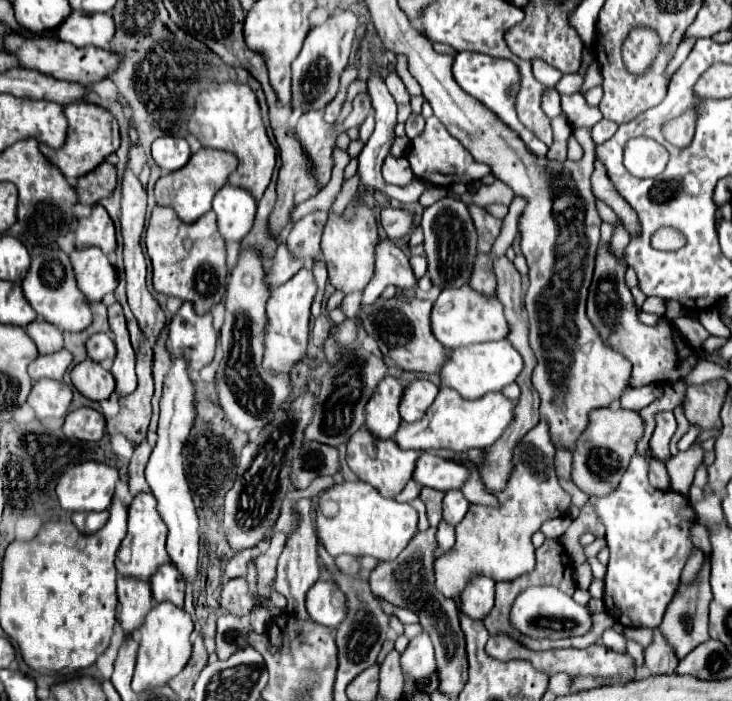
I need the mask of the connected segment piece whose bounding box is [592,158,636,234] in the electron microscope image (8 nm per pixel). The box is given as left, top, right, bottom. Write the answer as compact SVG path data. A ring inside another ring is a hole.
M596 158L594 160L594 172L592 172L592 190L598 198L602 198L622 220L624 226L632 232L636 232L636 212L632 212L632 208L628 208L628 204L624 204L624 198L616 192L614 184L610 182L610 178L606 176L606 168L604 164Z

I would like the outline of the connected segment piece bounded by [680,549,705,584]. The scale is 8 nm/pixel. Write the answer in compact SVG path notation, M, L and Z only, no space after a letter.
M694 549L683 568L680 578L682 583L687 584L688 582L696 579L704 558L705 555L701 553L700 550Z

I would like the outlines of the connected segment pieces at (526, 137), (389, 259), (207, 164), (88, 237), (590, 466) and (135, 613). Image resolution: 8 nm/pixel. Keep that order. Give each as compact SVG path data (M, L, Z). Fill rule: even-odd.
M463 51L455 55L452 72L454 72L454 78L460 84L460 88L464 92L468 92L470 96L474 96L476 100L480 100L486 108L490 108L506 126L516 130L532 152L536 152L538 156L544 156L548 152L548 146L534 132L530 132L516 116L516 110L514 110L514 88L518 84L518 68L516 68L516 64L512 60L492 58L492 56L478 52Z
M386 238L386 240L380 240L380 244L378 244L376 274L374 274L372 282L368 284L368 288L364 290L360 306L368 306L368 304L376 302L388 284L394 284L402 290L416 290L418 280L408 264L408 258L404 256L404 252Z
M200 148L196 154L192 154L188 164L180 168L180 172L166 174L156 182L156 204L172 208L182 222L192 224L212 208L212 198L226 184L226 178L232 172L232 168L236 168L236 156L232 152Z
M96 204L92 208L92 214L86 218L80 218L76 228L76 248L88 248L88 246L98 246L104 250L104 254L114 252L116 248L116 232L114 232L114 224L108 216L108 212Z
M592 410L588 416L586 430L572 448L572 482L588 496L602 496L604 492L616 488L630 464L630 458L634 456L634 446L640 438L642 428L644 426L640 424L638 412L634 410Z
M118 578L118 600L122 604L122 626L126 634L132 634L152 608L152 588L146 580Z

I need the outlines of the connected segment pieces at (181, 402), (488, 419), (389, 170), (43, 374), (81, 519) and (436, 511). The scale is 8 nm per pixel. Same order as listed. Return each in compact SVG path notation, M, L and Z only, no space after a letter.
M174 360L172 368L164 380L164 394L160 400L160 424L158 424L158 442L152 450L152 456L146 466L146 480L152 488L152 494L158 500L158 514L168 526L166 550L172 564L180 570L186 582L194 584L198 576L198 516L190 496L188 482L182 468L182 446L192 428L196 410L194 410L194 384L186 372L184 360Z
M442 386L438 398L434 400L430 412L426 412L424 420L416 424L402 424L394 434L394 440L402 450L412 448L416 452L438 448L448 448L456 452L466 452L472 448L482 450L492 446L504 434L504 430L514 420L514 410L516 400L506 398L502 392L492 392L488 396L482 396L480 400L466 400L456 390Z
M388 154L386 160L384 160L384 166L382 166L382 176L388 184L406 186L414 178L414 172L410 168L410 162L404 156L394 158L392 154Z
M60 350L54 354L40 354L38 352L38 358L28 366L28 374L34 382L40 378L62 380L70 362L72 362L72 354L68 350Z
M108 510L104 512L76 512L72 514L72 522L74 526L82 532L82 534L94 534L98 532L108 520Z
M422 488L420 498L426 504L430 526L438 526L440 520L442 520L442 500L444 500L444 492L432 490L432 488Z

